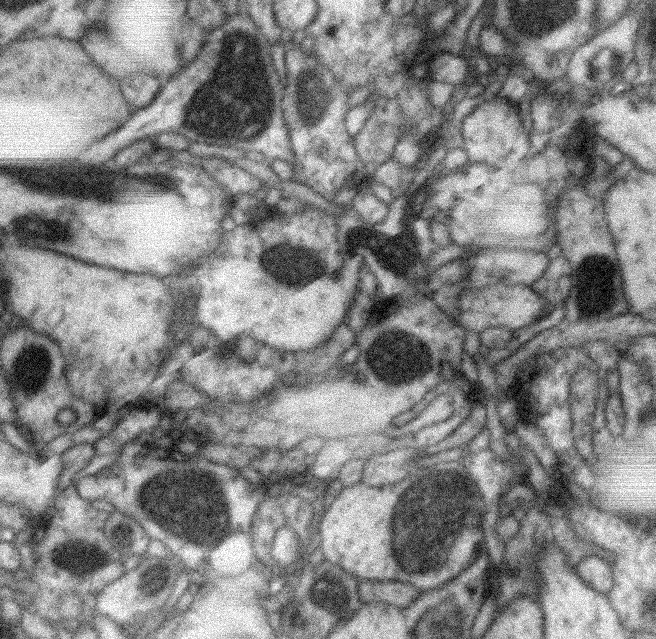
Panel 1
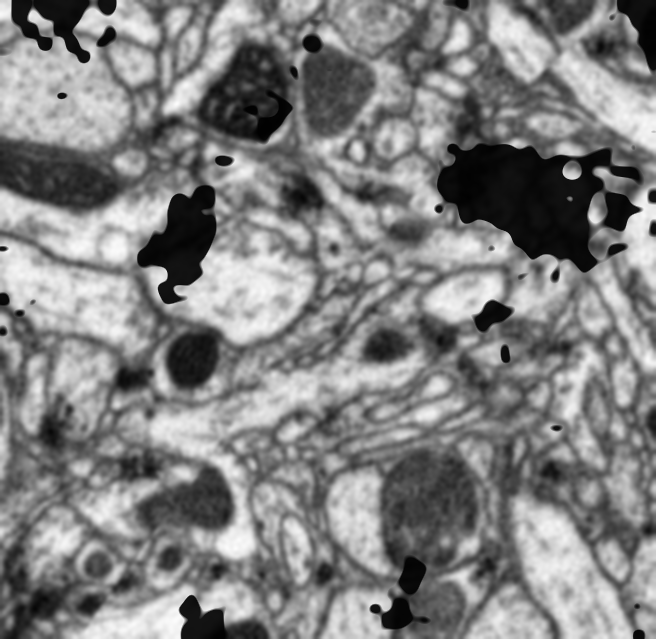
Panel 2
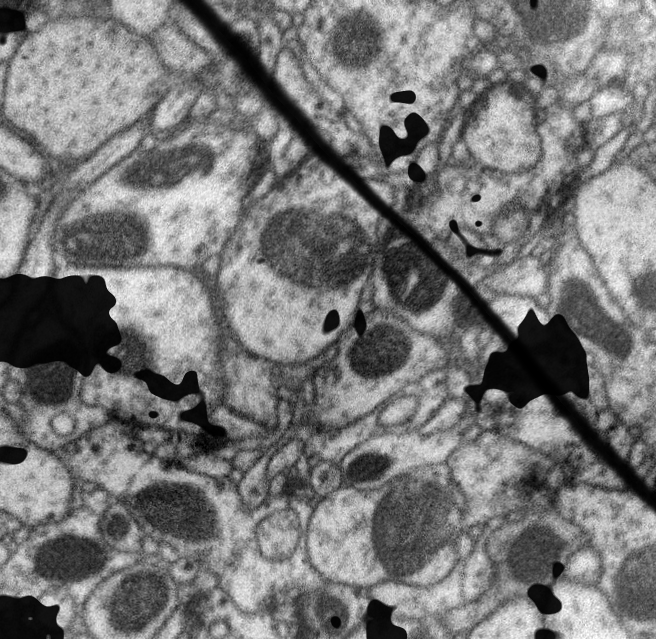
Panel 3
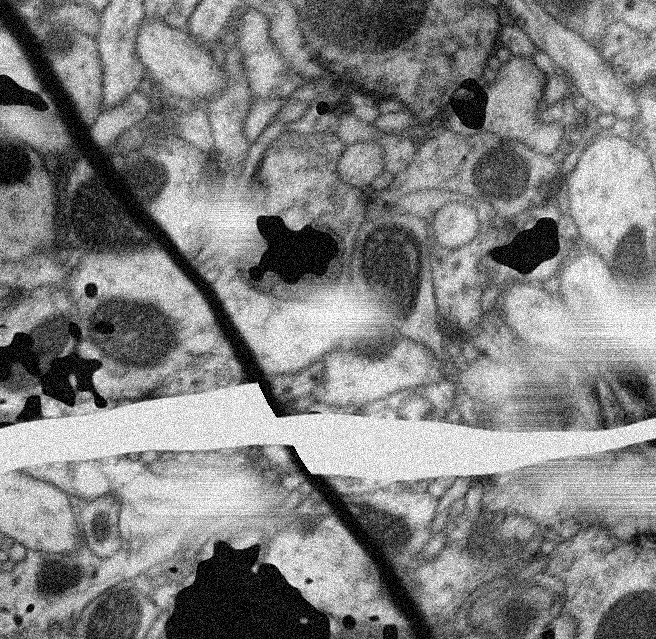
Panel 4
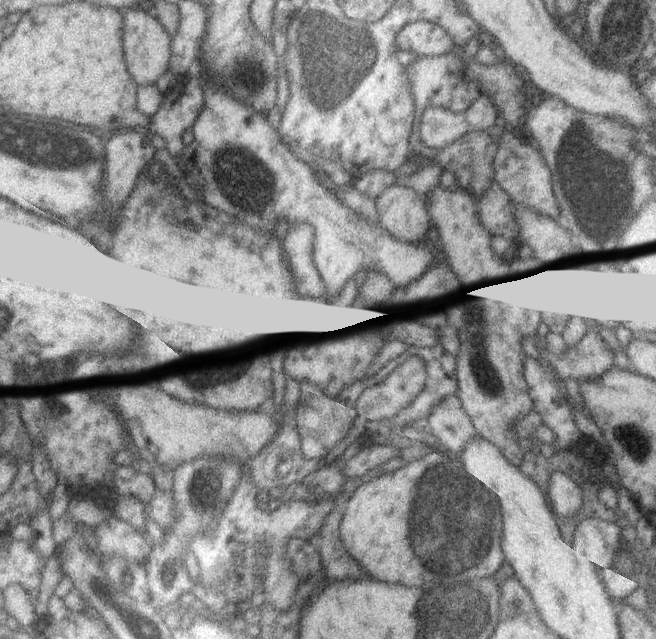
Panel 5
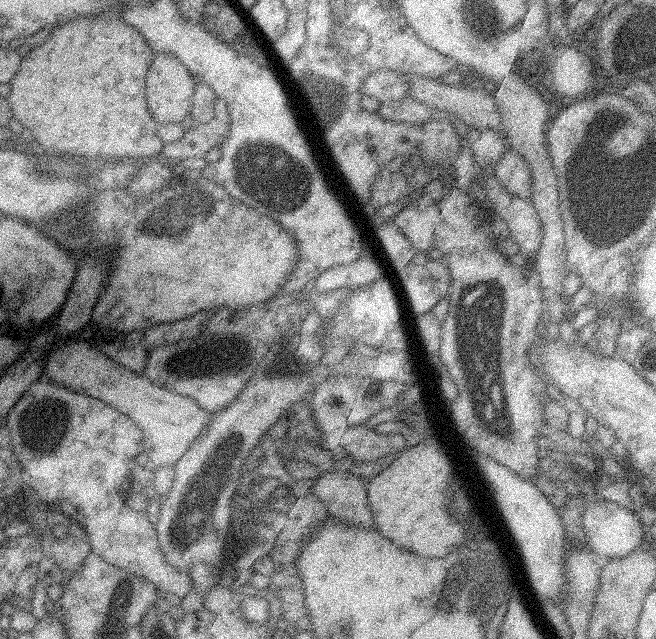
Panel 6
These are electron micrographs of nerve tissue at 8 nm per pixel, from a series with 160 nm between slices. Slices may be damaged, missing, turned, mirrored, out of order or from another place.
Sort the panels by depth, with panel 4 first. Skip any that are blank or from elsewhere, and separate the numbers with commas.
4, 3, 1, 2, 5, 6

